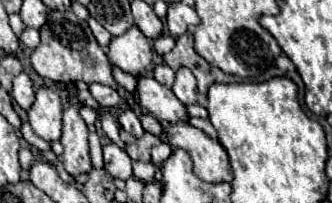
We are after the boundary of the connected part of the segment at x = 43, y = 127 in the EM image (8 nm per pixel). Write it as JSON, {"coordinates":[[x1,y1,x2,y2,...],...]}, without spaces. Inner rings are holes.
{"coordinates":[[40,87,36,91,36,101,28,111,28,123,34,129,34,133,44,141,52,143,60,139,62,105,60,105,60,97,52,89]]}

